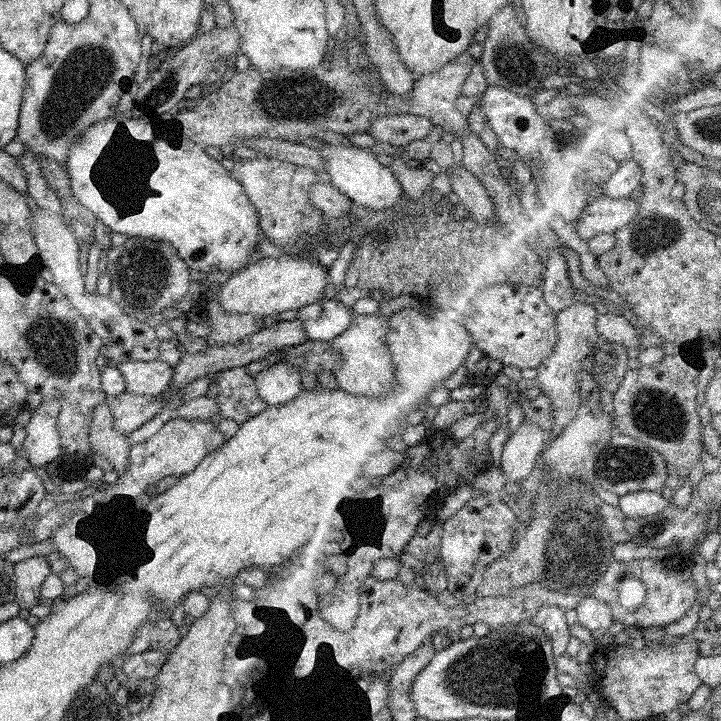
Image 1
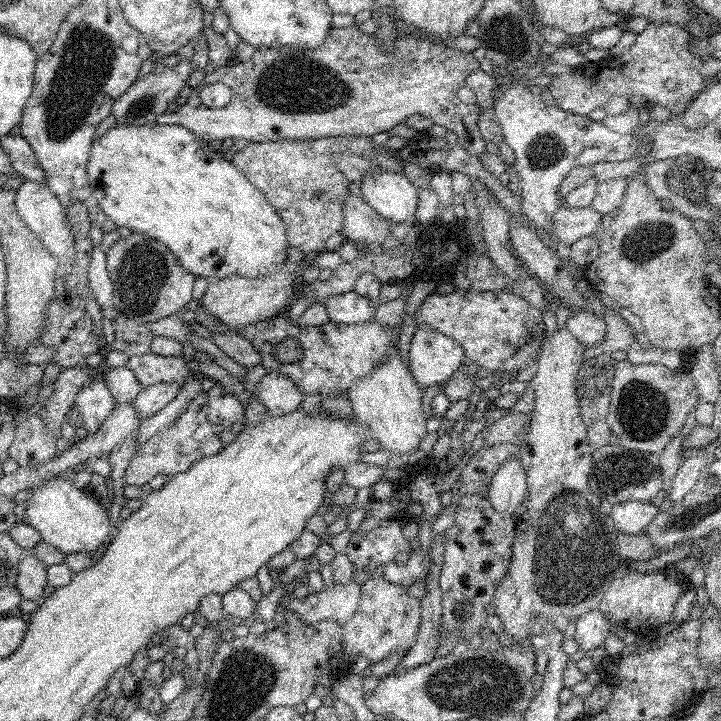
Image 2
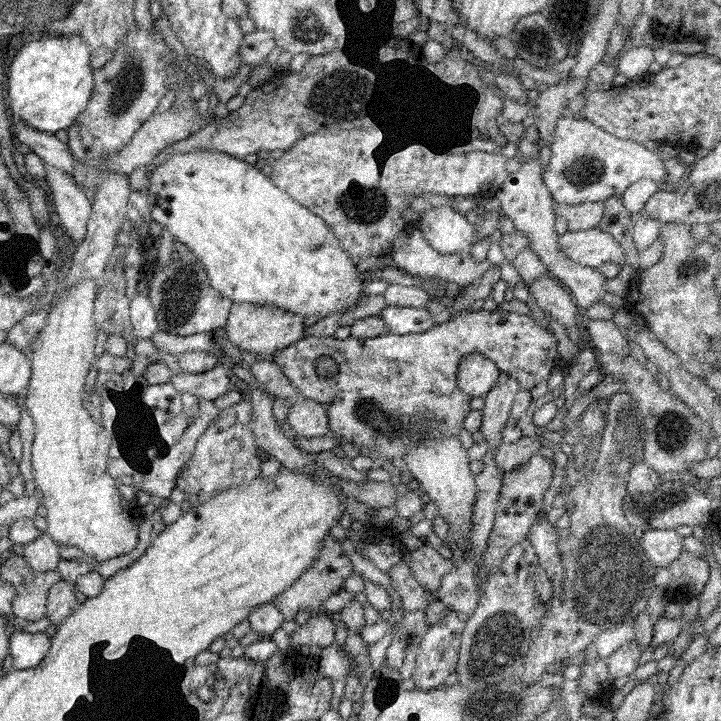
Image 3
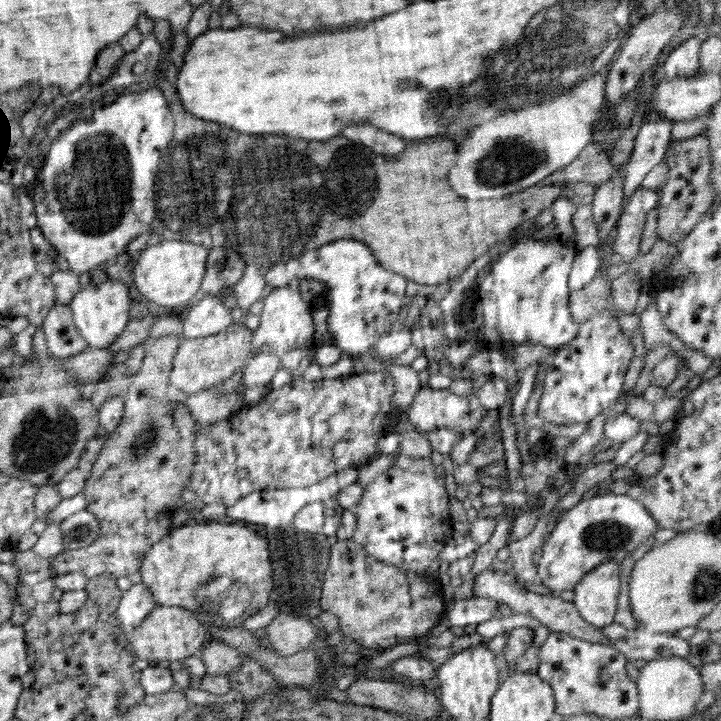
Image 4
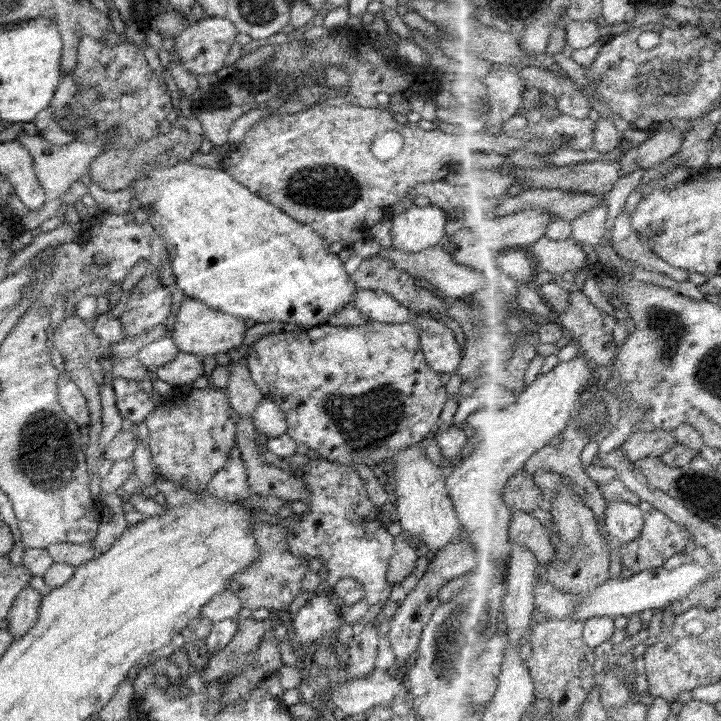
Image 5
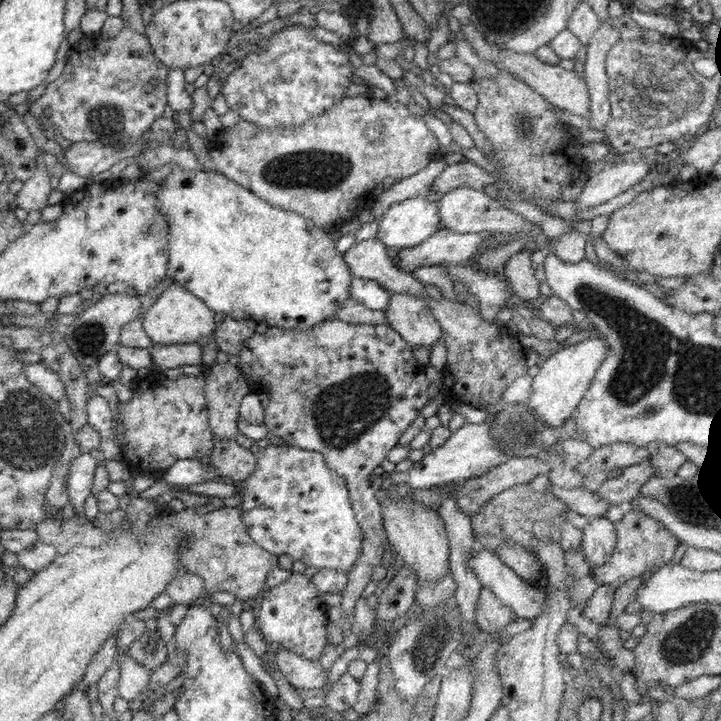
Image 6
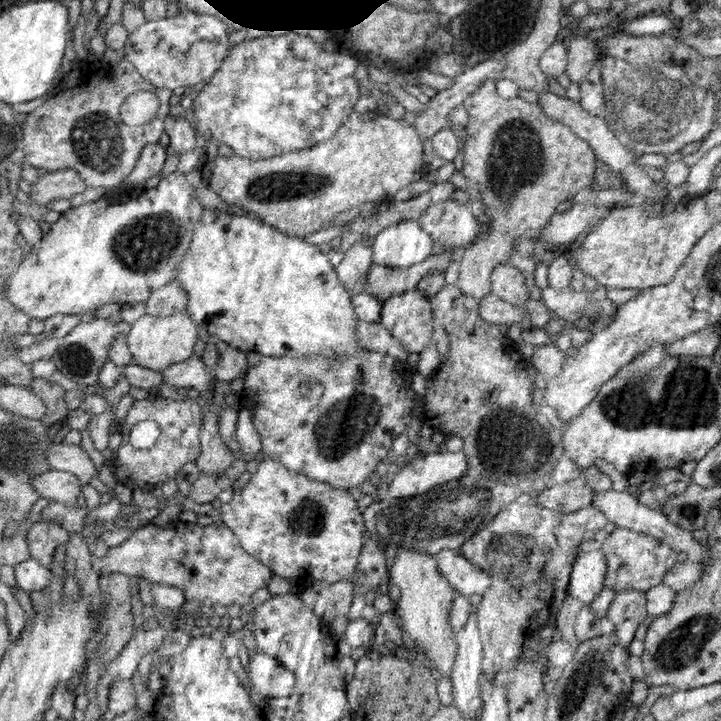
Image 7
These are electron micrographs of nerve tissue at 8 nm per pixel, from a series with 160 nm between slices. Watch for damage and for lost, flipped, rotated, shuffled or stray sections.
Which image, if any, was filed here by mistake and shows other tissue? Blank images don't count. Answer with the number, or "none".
4

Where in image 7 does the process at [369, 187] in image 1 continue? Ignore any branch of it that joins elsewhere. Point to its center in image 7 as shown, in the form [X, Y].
[407, 243]

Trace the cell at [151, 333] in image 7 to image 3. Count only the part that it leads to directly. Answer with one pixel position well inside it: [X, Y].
[255, 329]

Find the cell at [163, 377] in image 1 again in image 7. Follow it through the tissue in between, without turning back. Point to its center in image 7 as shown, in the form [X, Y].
[194, 373]

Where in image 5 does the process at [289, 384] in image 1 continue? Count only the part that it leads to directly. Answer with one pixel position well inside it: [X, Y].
[270, 419]

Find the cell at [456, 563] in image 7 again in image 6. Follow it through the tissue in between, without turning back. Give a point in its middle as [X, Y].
[527, 602]

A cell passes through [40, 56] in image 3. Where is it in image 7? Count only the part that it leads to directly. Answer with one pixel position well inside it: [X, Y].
[20, 57]

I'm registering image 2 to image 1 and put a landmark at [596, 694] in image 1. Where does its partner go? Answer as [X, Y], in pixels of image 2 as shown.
[592, 700]

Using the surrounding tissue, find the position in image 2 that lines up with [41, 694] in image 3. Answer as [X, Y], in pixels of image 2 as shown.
[11, 682]

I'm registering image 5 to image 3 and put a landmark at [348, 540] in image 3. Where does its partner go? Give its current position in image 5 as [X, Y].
[314, 529]

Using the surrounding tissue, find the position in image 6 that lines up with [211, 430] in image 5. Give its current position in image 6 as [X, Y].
[192, 414]

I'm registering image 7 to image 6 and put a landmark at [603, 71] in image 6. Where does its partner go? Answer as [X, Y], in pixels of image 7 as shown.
[594, 84]

